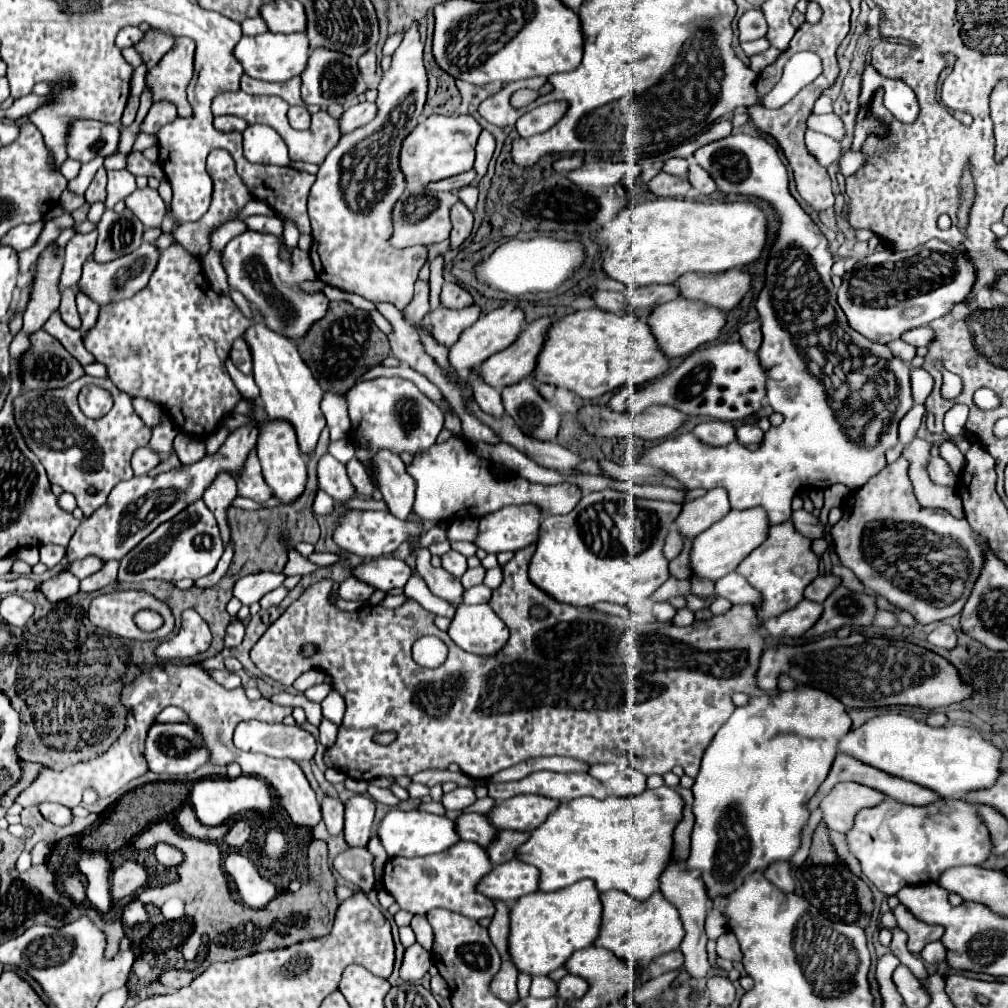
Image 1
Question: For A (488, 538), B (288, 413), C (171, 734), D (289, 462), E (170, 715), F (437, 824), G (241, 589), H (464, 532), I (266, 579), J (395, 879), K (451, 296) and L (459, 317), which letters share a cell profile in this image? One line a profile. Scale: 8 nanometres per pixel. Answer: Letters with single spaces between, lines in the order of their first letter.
A
B
C
D
E
F
G I
H
J
K
L

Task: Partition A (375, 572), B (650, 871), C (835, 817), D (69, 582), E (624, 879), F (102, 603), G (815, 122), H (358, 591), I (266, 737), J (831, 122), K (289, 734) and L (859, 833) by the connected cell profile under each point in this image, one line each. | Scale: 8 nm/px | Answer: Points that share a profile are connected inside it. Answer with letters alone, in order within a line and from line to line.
A
B E
C
D
F
G J
H
I K
L

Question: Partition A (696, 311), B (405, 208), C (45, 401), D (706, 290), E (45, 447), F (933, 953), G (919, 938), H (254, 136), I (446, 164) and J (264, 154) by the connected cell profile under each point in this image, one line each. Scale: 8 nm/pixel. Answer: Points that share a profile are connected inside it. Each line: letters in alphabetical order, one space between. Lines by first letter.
A
B
C E
D
F
G
H J
I

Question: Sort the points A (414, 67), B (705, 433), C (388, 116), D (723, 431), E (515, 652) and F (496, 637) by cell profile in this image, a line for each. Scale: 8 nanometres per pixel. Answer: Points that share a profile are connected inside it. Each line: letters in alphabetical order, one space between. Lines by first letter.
A C
B D
E
F

